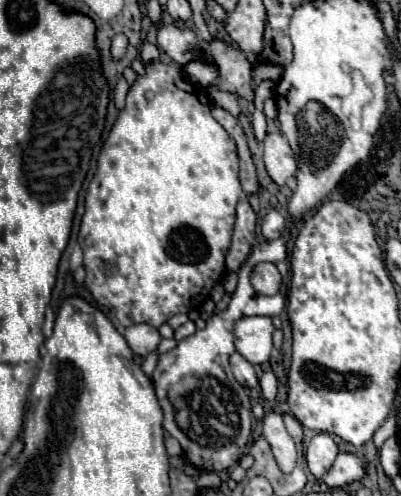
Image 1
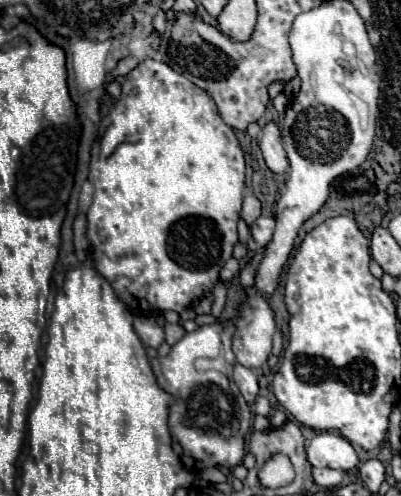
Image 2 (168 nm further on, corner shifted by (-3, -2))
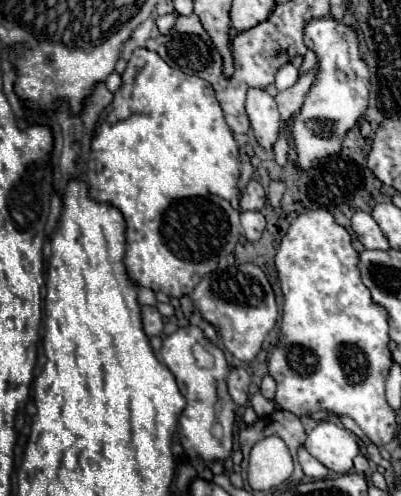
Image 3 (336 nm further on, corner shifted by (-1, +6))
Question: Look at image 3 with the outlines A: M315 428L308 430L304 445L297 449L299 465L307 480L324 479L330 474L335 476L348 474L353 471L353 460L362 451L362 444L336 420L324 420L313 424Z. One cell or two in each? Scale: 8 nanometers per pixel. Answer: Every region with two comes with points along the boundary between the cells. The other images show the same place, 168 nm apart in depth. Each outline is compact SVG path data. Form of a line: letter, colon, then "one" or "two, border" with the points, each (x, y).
A: two, border (304, 445), (317, 459), (331, 473)

